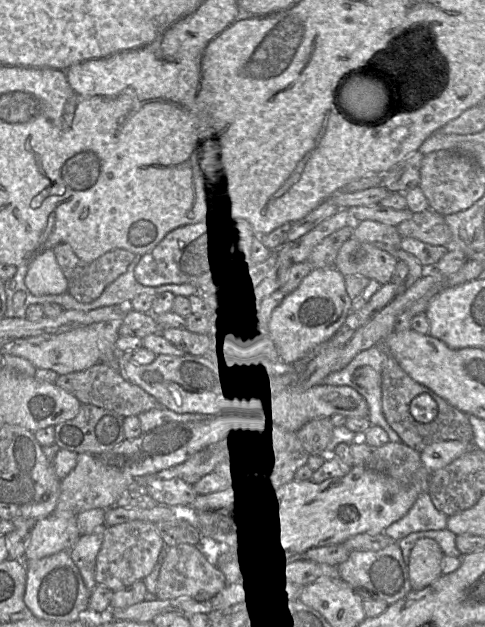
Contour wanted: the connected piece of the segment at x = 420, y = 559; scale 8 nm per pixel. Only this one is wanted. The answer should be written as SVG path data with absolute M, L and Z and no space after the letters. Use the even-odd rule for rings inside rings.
M420 538L413 546L408 563L412 590L421 590L442 575L441 561L444 553L431 538Z

